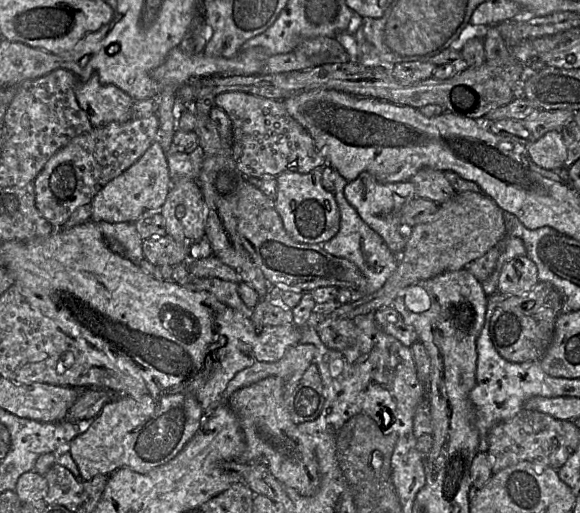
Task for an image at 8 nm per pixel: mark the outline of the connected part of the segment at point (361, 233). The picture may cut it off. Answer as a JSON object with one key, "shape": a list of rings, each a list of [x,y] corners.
{"shape":[[[337,171],[333,173],[335,191],[333,192],[340,210],[340,230],[329,241],[322,244],[323,249],[337,257],[342,257],[353,262],[362,272],[367,280],[364,295],[370,295],[380,290],[390,278],[399,264],[399,258],[394,254],[383,238],[366,224],[356,209],[348,202],[344,195],[344,188],[348,181]]]}

